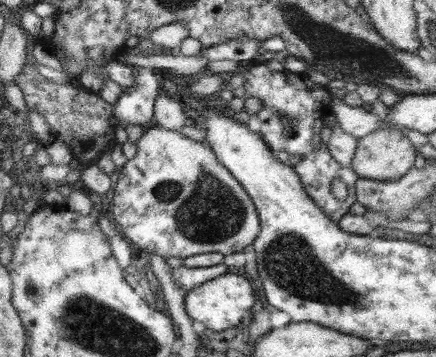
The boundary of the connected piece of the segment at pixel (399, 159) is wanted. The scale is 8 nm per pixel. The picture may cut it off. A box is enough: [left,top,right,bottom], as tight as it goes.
[350,128,415,182]

